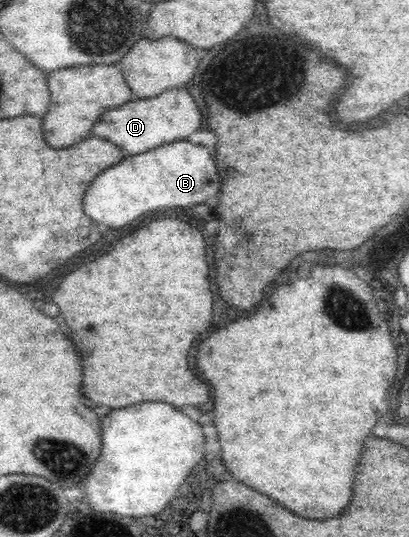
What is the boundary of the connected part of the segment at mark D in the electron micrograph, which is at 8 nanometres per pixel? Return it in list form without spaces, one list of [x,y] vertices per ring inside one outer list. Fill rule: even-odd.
[[[175,87],[148,99],[133,98],[133,102],[101,114],[93,124],[92,134],[112,142],[126,155],[134,155],[191,136],[195,130],[199,130],[199,126],[203,126],[201,120],[201,112],[191,94]]]

